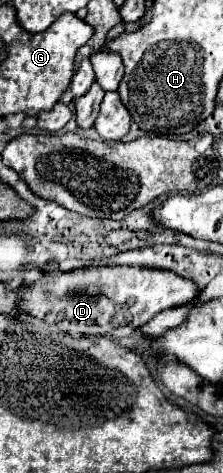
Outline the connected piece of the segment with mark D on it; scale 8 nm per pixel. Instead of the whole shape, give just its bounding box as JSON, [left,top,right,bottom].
[20,265,200,335]

